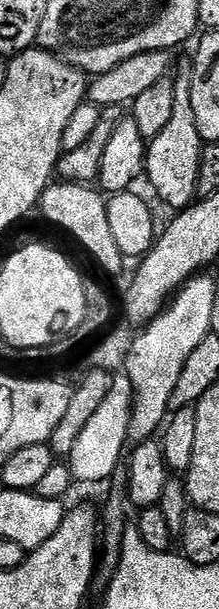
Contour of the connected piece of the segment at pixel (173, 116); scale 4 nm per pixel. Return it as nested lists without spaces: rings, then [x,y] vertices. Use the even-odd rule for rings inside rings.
[[[177,64],[174,69],[174,111],[170,114],[170,123],[156,136],[147,142],[144,154],[144,173],[146,181],[152,184],[156,197],[172,211],[188,208],[197,200],[198,159],[200,158],[201,139],[198,123],[194,119],[194,103],[190,103],[192,90],[192,66]]]

